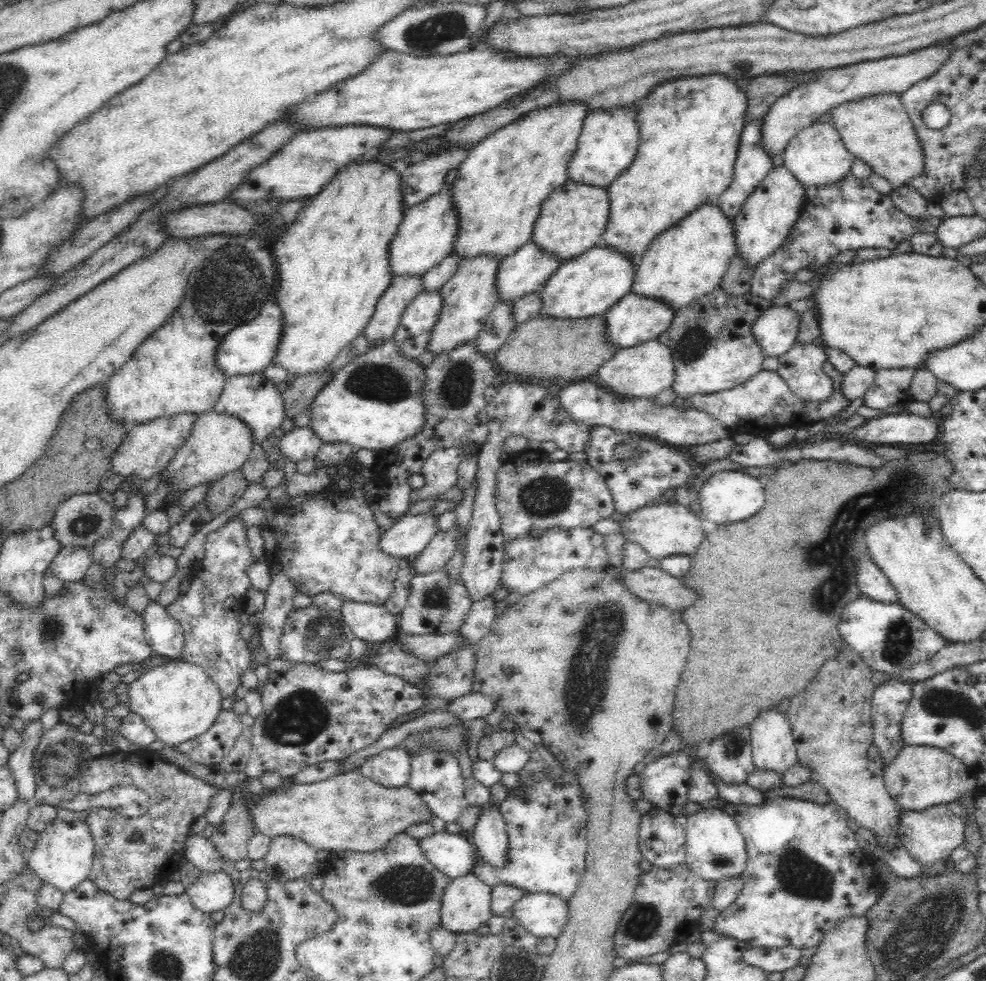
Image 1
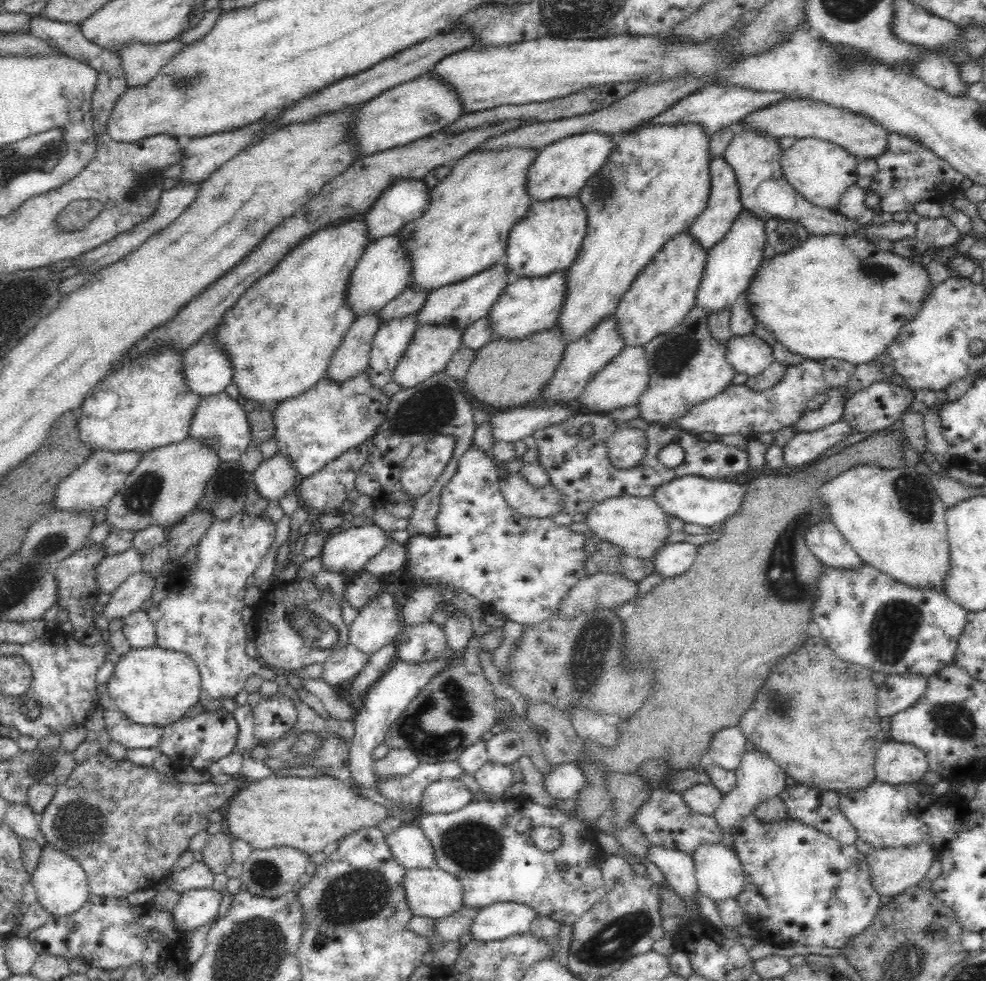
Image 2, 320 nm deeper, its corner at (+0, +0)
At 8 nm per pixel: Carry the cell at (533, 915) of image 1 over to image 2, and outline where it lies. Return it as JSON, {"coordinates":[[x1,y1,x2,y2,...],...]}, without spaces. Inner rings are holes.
{"coordinates":[[499,902,479,908,472,916,469,932,473,941,492,942,508,936,529,933,530,924,538,914,534,909,517,902]]}

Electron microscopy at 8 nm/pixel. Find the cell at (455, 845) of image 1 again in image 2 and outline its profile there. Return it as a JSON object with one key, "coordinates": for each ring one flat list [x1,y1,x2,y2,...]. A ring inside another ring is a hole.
{"coordinates":[[400,824,384,841,396,863,405,869,435,866,434,849,418,824]]}

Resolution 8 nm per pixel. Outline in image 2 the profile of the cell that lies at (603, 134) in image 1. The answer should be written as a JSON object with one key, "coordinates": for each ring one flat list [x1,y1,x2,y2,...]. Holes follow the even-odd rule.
{"coordinates":[[583,132,542,146,537,150,536,158,528,164,524,176,524,187,530,195,530,202,576,197,580,188,586,184,588,176,592,176,592,172,596,172,608,160,615,143,610,135]]}

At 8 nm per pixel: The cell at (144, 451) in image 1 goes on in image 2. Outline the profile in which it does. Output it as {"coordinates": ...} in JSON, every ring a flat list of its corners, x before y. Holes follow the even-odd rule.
{"coordinates":[[104,452,90,454,86,461,66,476,57,486,54,493,56,512,98,512,106,507,112,496,120,491,130,472,138,465,143,454,138,452]]}

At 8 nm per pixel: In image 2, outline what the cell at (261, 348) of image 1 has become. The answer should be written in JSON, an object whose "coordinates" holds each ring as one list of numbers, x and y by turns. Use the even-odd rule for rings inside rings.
{"coordinates":[[210,329,202,339,183,352,184,386,201,398,218,394,232,380,232,363,212,341,216,329]]}

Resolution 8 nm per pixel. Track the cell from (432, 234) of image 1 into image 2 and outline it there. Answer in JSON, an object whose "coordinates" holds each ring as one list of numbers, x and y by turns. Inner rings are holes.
{"coordinates":[[390,235,368,244,356,262,356,266,352,268,352,274,348,276,346,292,344,292,346,305,350,307,354,319,378,312,406,289,408,266,408,256,404,255,400,236]]}

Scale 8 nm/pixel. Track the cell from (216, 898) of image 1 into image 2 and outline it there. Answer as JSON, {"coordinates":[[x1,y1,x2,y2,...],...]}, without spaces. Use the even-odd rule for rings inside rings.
{"coordinates":[[212,887,194,889,181,893,172,913,173,925,182,934,210,923,218,914,222,893]]}

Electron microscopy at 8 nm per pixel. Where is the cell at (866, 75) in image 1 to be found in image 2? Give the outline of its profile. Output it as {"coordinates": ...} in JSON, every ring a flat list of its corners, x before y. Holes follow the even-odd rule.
{"coordinates":[[737,129,730,140,728,148,724,150,724,161,732,167,738,183,740,203,742,211,748,211,752,215,762,219,779,218,781,221,800,222,809,234,835,234,862,236,869,241,878,242,881,239,894,242,904,238,915,236,916,225,910,221,870,222,866,228,863,224,838,214,832,210,826,210,809,203,787,180,782,173,780,156,782,149,778,145,778,139,770,135,764,135,760,131,742,131]]}

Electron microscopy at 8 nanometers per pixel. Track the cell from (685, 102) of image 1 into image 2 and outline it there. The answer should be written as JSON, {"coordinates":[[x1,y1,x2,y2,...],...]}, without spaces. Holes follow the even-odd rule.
{"coordinates":[[698,123,650,125,618,137,608,160,588,176,577,194,586,211,586,236,566,272,564,302,553,327,560,329,562,341,573,343,590,332,601,320,615,314,618,303,640,271,674,235,684,232,706,208,710,192,708,135]]}

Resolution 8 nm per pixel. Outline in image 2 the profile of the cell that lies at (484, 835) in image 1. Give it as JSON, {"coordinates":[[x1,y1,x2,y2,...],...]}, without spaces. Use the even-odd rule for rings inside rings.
{"coordinates":[[489,760,474,775,480,786,479,790,482,790,484,794,491,795,485,799,492,802,501,798,499,795,504,792,504,789,514,783,513,774,514,771,508,764,498,764]]}

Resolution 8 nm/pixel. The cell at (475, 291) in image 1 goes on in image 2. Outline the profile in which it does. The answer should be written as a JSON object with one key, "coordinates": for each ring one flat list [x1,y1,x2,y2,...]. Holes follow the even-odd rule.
{"coordinates":[[420,325,412,336,412,341,408,344,408,348,404,350,404,354,400,356,390,381,400,385,400,388,415,387,417,384,423,383,431,376,444,371,444,368,454,353,460,349,460,336,463,329,454,327,444,327,436,325]]}

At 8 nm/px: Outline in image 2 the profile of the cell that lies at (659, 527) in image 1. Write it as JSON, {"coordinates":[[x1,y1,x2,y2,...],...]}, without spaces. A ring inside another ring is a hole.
{"coordinates":[[618,496,602,500,598,504,593,504,592,509,586,513,586,525,588,525,588,535,596,536,604,541,608,541,625,551,626,555,634,556,636,558,651,557,664,542,664,538,668,536,668,517,662,511,662,508,652,497,632,497,632,496]]}

